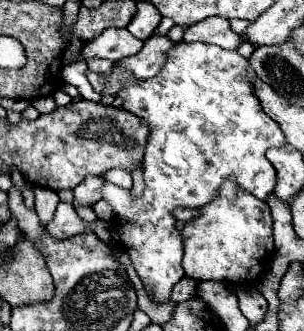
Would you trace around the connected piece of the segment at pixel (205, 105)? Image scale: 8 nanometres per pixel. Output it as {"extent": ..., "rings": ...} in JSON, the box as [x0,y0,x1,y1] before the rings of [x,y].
{"extent":[103,42,285,302],"rings":[[[179,42],[169,54],[165,66],[153,78],[147,78],[137,84],[125,86],[119,96],[123,98],[123,108],[149,124],[149,142],[145,150],[145,192],[141,198],[133,200],[131,190],[123,190],[115,184],[105,182],[103,198],[113,206],[113,214],[119,222],[121,242],[127,246],[127,254],[139,274],[139,278],[151,288],[155,302],[167,302],[171,288],[185,276],[181,258],[183,258],[183,242],[181,234],[175,230],[175,220],[171,212],[179,206],[183,208],[201,208],[217,196],[219,186],[225,178],[233,178],[239,188],[257,196],[259,200],[267,200],[267,196],[275,188],[275,168],[265,158],[265,152],[273,146],[281,146],[285,142],[275,144],[273,140],[285,140],[285,134],[271,120],[257,96],[253,94],[253,86],[249,86],[249,74],[255,74],[249,66],[249,60],[243,58],[235,50],[223,50],[213,44],[201,42]]]}

